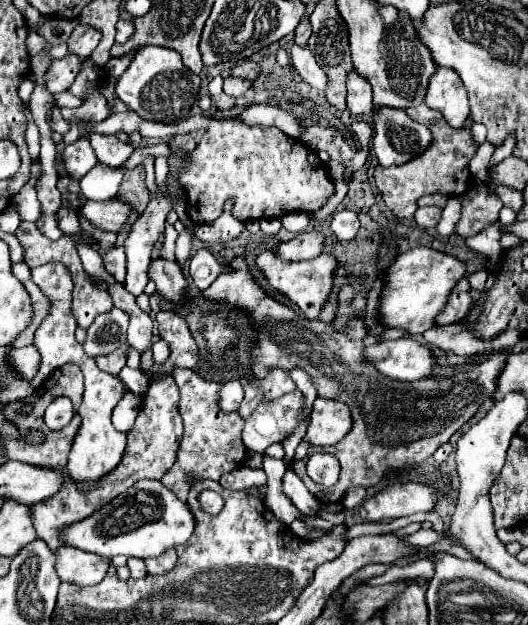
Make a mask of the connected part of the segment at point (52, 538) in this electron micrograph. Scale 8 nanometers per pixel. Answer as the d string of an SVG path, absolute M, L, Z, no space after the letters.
M162 378L160 382L152 382L150 390L142 402L140 414L136 418L134 428L128 434L128 444L124 450L122 464L110 472L110 476L104 476L98 480L98 484L90 484L90 488L74 488L74 482L68 476L68 482L62 486L62 492L54 496L54 500L46 500L46 504L34 504L34 528L38 538L42 538L52 552L58 548L66 546L66 542L60 536L60 530L84 520L86 516L92 516L96 510L104 508L114 500L114 496L126 492L130 486L136 484L136 480L142 478L156 478L160 480L170 466L176 460L176 448L178 448L178 438L182 436L182 420L176 408L178 402L178 386L172 378Z

